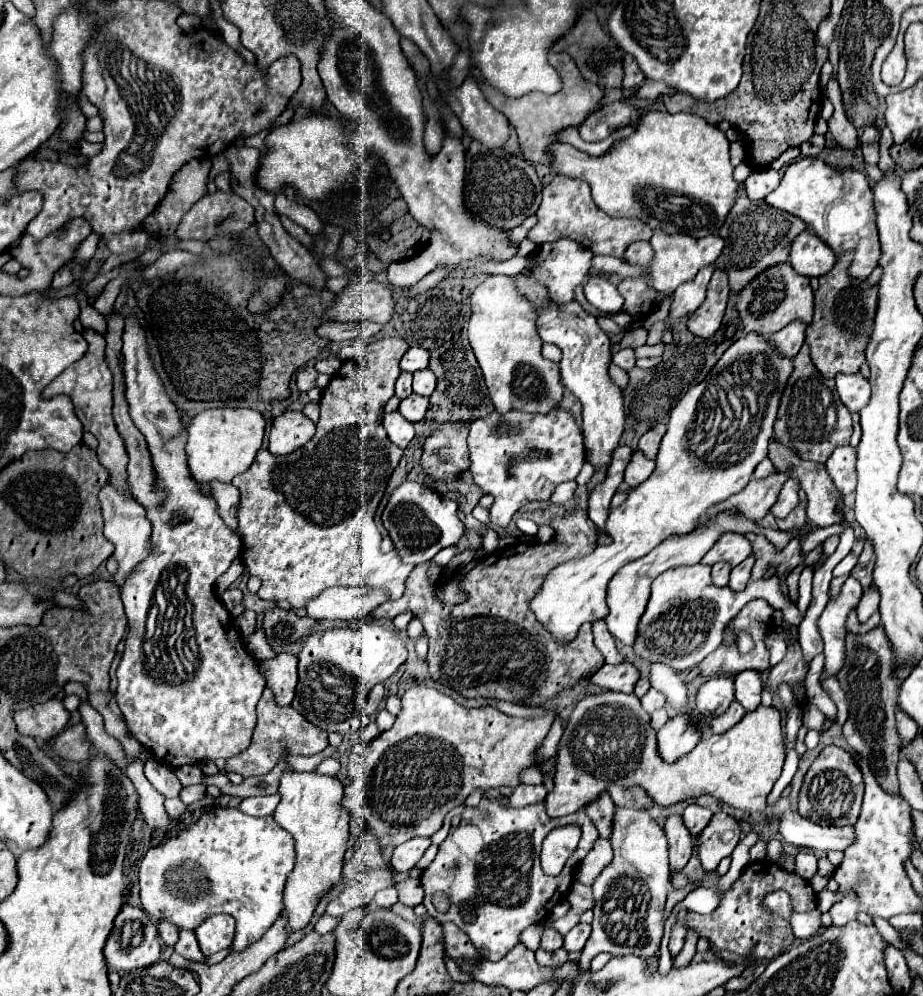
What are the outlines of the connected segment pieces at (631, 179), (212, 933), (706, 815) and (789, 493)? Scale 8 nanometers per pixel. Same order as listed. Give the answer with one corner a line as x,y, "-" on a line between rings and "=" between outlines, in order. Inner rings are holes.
646,111
638,117
636,131
624,137
618,145
612,145
600,157
582,153
568,143
560,143
560,145
554,143
552,157
556,159
550,167
566,177
588,181
596,205
610,217
634,217
644,221
652,229
658,227
670,235
684,233
692,237
704,237
704,235
718,233
720,225
724,223
728,211
736,201
738,183
732,179
734,167
730,163
728,147
730,143
726,135
718,127
708,125
698,115
692,113
670,115
668,111
=
212,915
198,929
196,937
204,955
212,955
220,949
228,949
234,941
236,921
230,915
=
688,805
684,811
684,825
690,829
690,835
696,837
702,833
702,829
710,823
712,819
712,811
706,807
698,807
698,805
=
788,479
780,491
780,497
776,505
772,507
774,517
784,519
796,505
798,505
798,491
800,491
800,481
798,479

